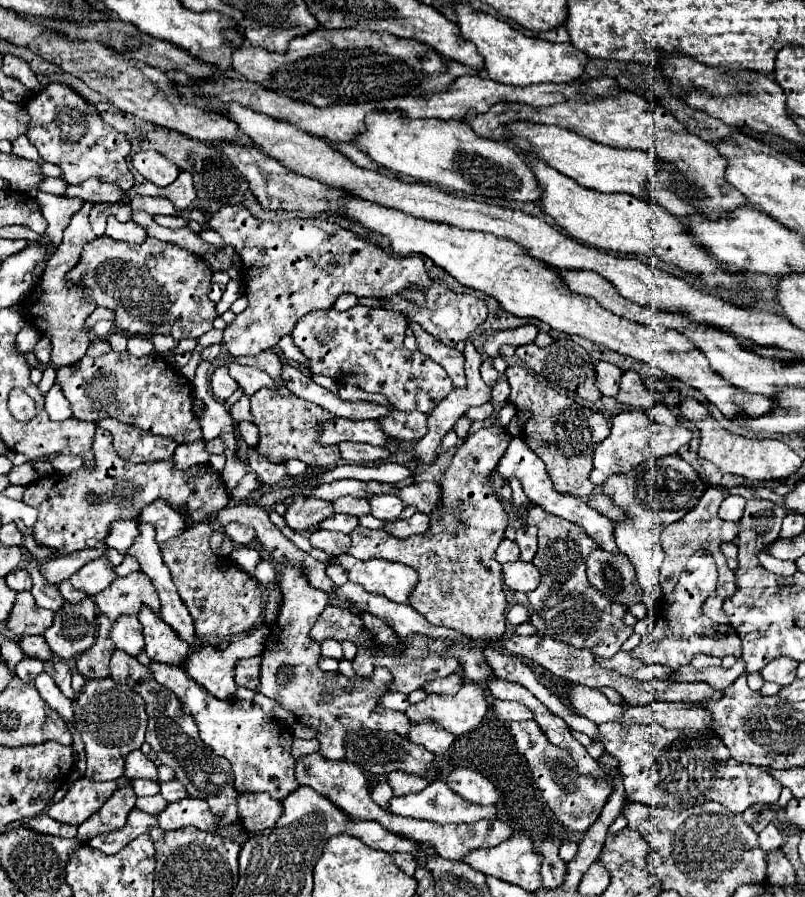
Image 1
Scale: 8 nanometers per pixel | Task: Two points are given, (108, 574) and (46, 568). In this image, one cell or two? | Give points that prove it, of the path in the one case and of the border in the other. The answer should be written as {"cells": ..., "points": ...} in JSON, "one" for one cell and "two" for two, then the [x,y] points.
{"cells":"two","points":[[69,579],[77,570],[80,570],[91,560],[103,557]]}

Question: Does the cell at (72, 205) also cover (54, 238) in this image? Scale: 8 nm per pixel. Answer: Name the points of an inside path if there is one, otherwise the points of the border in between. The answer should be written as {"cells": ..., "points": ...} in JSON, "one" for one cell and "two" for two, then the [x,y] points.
{"cells":"one","points":[[54,218]]}

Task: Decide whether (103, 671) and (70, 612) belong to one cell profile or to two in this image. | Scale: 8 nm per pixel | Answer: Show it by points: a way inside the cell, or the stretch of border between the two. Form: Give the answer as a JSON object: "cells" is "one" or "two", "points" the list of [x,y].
{"cells":"two","points":[[74,660],[76,657],[78,657],[78,655],[81,655],[83,652],[86,652],[91,646],[93,646],[98,632],[98,628]]}

